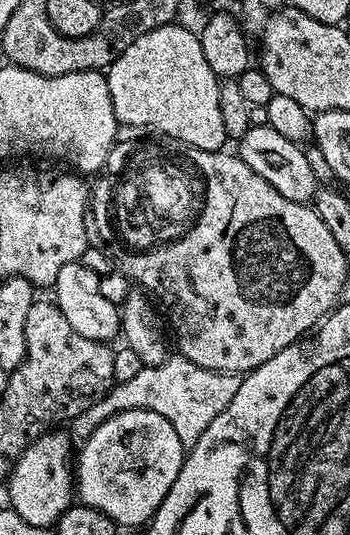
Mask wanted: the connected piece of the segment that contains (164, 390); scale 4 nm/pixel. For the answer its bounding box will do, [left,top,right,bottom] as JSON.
[68,354,242,450]

